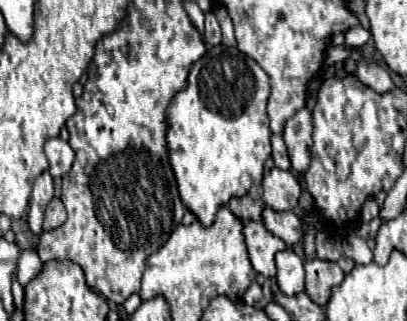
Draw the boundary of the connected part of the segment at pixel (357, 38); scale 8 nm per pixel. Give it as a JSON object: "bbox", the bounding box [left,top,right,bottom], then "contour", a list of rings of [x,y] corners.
{"bbox":[346,25,370,49],"contour":[[[360,25],[346,31],[346,45],[348,45],[348,47],[360,49],[360,47],[364,47],[364,45],[368,43],[368,39],[370,39],[370,33],[368,33],[366,29],[362,29]]]}

